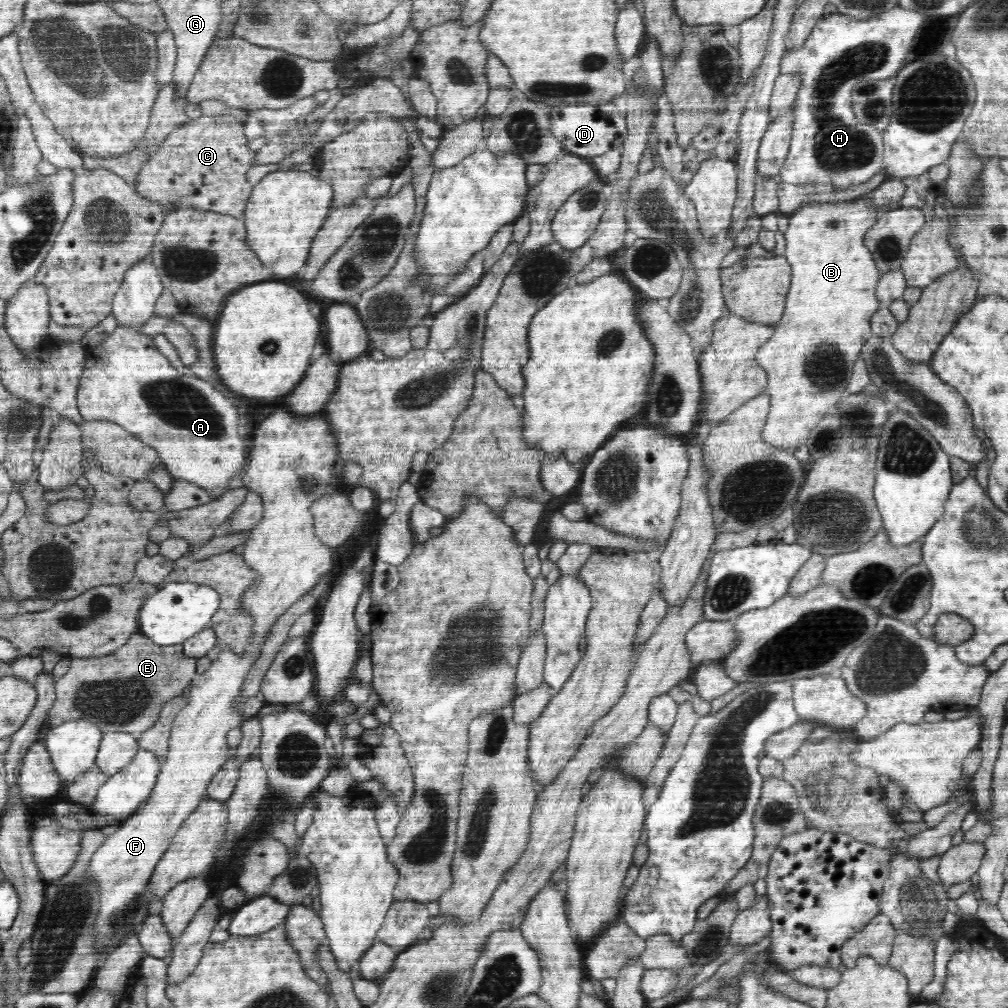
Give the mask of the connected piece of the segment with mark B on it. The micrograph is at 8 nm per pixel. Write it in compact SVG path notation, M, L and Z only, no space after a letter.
M870 194L848 201L806 203L789 215L783 255L791 265L791 285L786 308L775 333L755 354L760 366L768 370L768 390L772 390L772 406L763 428L764 442L789 450L805 444L812 429L833 410L851 381L851 374L866 342L874 336L871 318L882 307L877 298L879 269L870 250L864 245L864 235L880 216L880 208L872 205Z

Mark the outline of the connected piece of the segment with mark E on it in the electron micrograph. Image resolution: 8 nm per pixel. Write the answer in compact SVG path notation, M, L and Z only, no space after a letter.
M134 633L112 654L70 658L66 674L55 679L57 697L48 711L48 724L56 727L68 720L85 720L108 734L126 730L120 726L136 720L136 732L144 732L159 720L163 706L192 684L195 672L196 658L184 656L182 645L158 645L143 633Z

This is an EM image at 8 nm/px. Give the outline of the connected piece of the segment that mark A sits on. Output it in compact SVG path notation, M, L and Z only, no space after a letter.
M118 325L98 346L87 347L89 363L82 374L76 402L85 421L110 421L123 426L154 447L162 463L176 480L188 481L205 490L212 501L232 492L228 482L246 469L247 448L236 424L236 410L212 383L196 376L182 374L159 351L152 336L131 332Z

